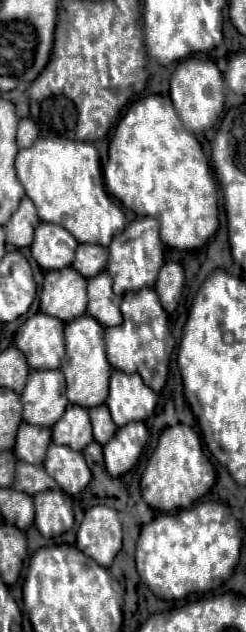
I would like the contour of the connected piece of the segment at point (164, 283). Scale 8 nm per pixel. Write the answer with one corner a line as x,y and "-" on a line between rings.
168,261
162,265
162,271
158,275
158,283
154,285
154,291
160,297
162,307
168,313
176,311
176,305
180,301
182,295
182,287
184,287
184,269
180,263

